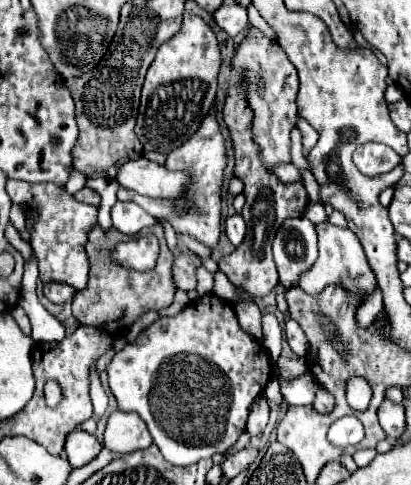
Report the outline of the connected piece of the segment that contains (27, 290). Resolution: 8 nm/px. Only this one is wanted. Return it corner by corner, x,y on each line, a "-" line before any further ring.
35,258
25,262
19,306
25,310
25,314
31,320
31,326
33,326
31,338
35,342
59,342
65,338
63,324
55,316
51,316
37,298
37,260

